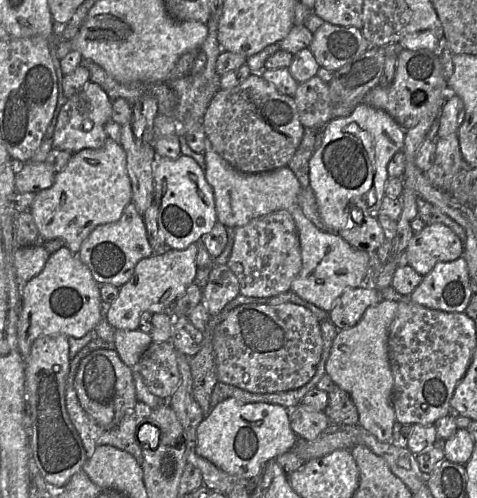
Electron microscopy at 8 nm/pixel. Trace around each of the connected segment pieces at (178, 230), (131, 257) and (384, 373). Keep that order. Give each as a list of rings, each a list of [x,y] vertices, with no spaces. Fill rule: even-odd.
[[[182,154],[174,160],[158,157],[154,164],[153,178],[158,226],[169,248],[184,250],[211,231],[217,222],[214,193],[204,171],[193,158]]]
[[[132,202],[125,207],[119,220],[95,228],[84,240],[78,253],[99,285],[112,284],[118,288],[129,280],[139,260],[152,255],[143,216]]]
[[[385,299],[368,307],[356,325],[338,331],[326,362],[326,374],[353,400],[359,415],[358,424],[378,440],[388,443],[396,421],[392,406],[393,374],[388,358],[388,335],[397,308],[398,302]]]

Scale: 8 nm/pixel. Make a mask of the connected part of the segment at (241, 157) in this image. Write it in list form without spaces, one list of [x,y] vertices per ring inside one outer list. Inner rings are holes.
[[[251,74],[243,83],[231,89],[219,89],[210,101],[203,118],[206,137],[212,148],[232,167],[243,173],[262,173],[287,166],[304,133],[294,98],[278,92],[260,74]]]

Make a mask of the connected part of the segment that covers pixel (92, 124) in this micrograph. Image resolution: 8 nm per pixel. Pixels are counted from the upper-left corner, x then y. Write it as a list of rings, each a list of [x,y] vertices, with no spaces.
[[[88,81],[79,92],[68,98],[63,105],[54,128],[53,148],[65,150],[71,154],[87,148],[101,148],[107,139],[105,125],[111,120],[111,115],[112,100],[98,84]]]

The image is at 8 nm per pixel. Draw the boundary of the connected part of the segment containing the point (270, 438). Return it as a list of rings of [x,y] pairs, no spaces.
[[[224,399],[199,423],[195,452],[231,475],[256,480],[268,461],[296,445],[298,436],[290,426],[290,410],[278,404]]]

